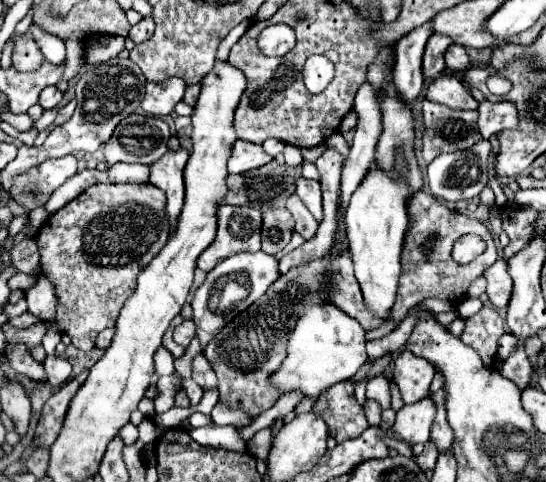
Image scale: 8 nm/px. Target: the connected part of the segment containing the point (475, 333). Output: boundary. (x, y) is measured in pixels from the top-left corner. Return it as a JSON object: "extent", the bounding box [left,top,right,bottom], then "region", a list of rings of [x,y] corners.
{"extent":[462,305,504,367],"region":[[[484,305],[474,317],[466,319],[466,331],[462,341],[470,345],[482,359],[486,367],[494,365],[498,351],[498,339],[504,335],[504,319],[490,305]]]}

